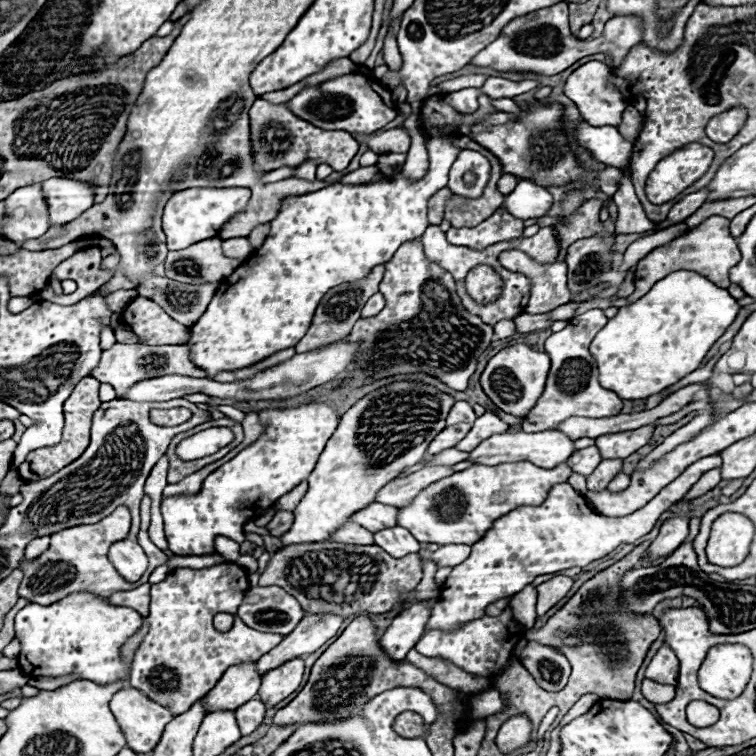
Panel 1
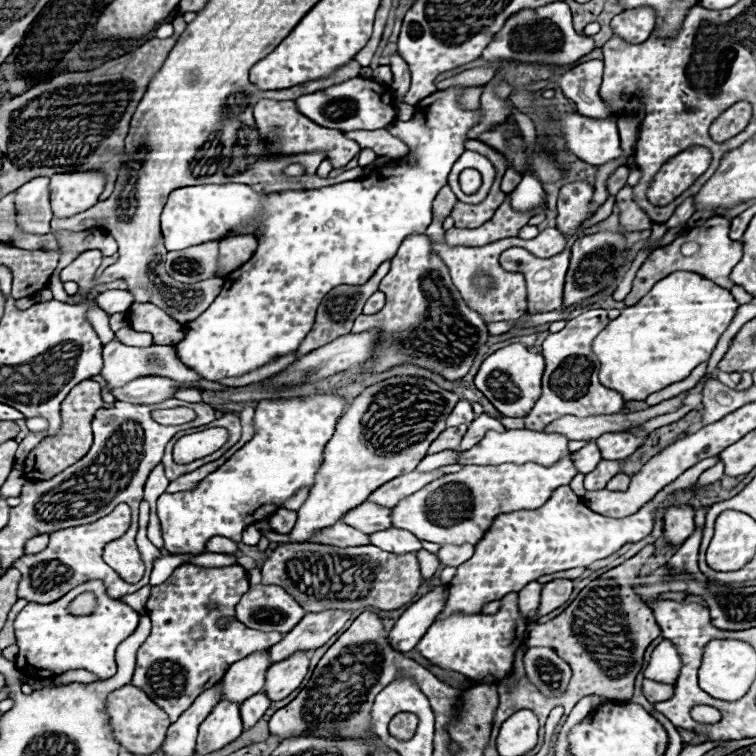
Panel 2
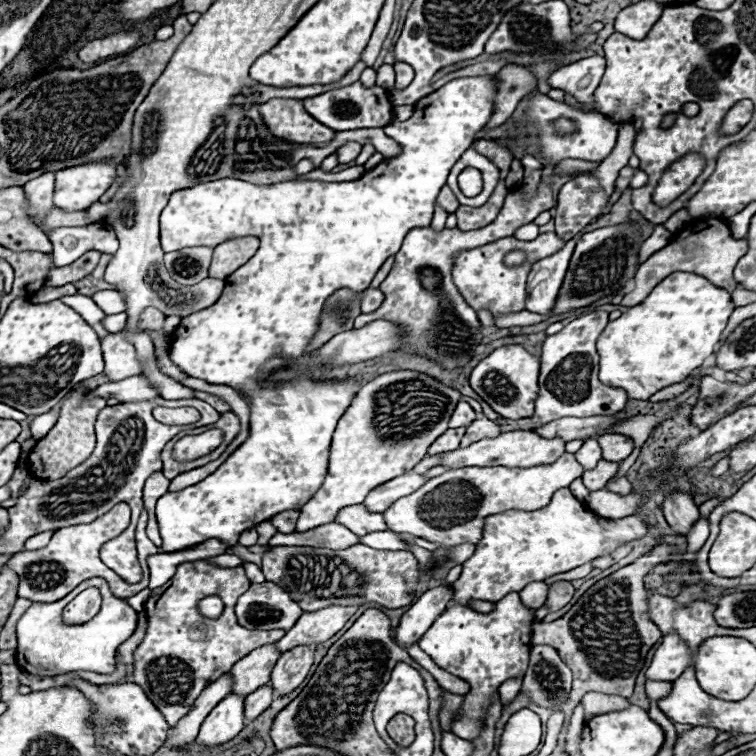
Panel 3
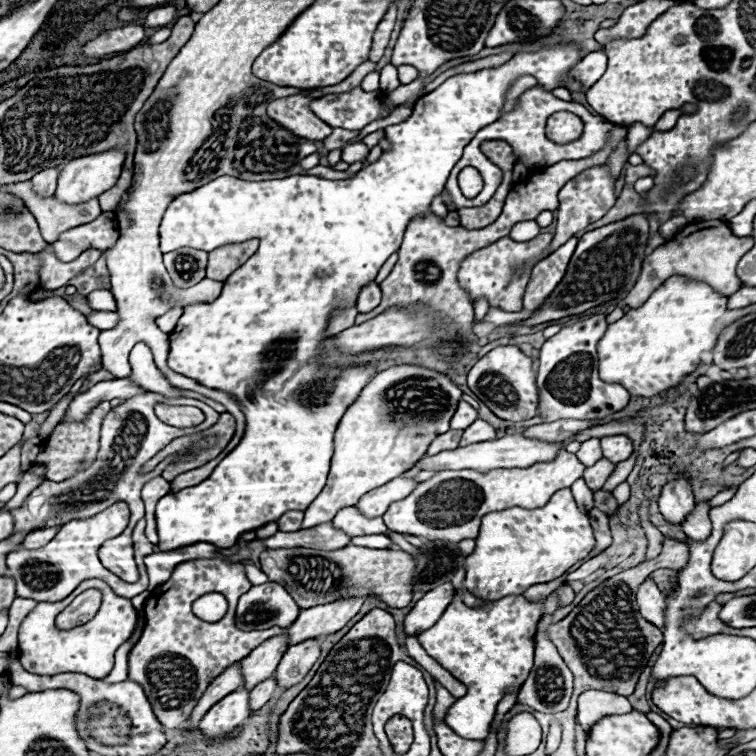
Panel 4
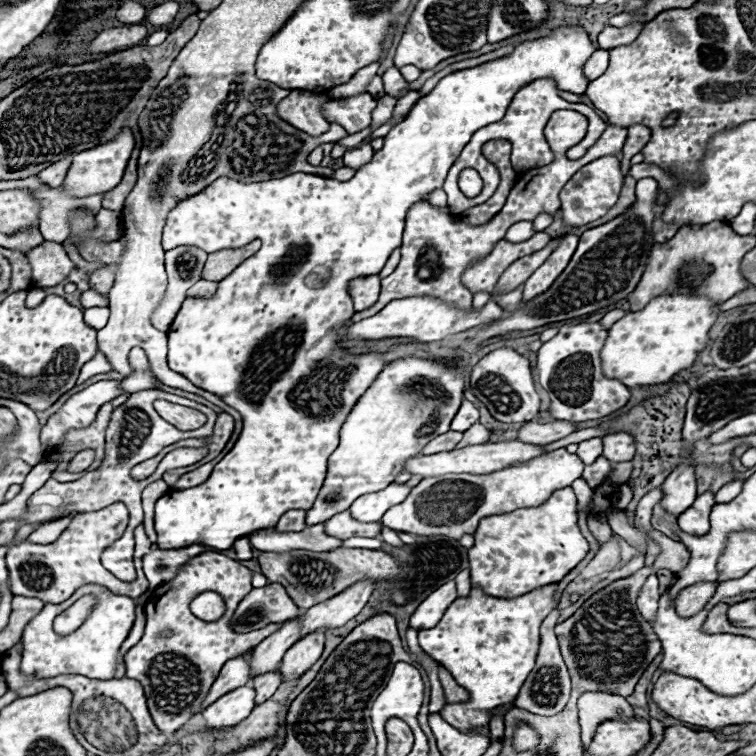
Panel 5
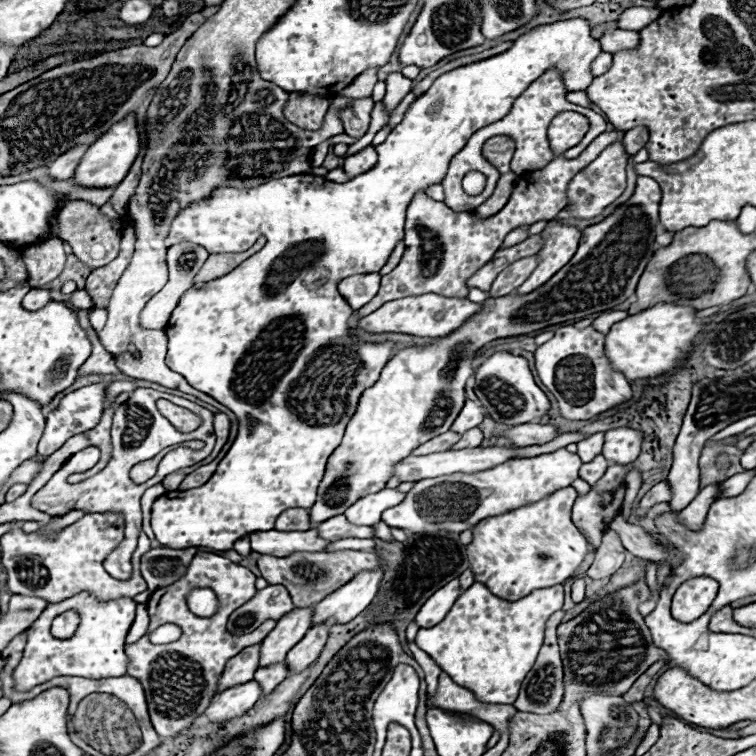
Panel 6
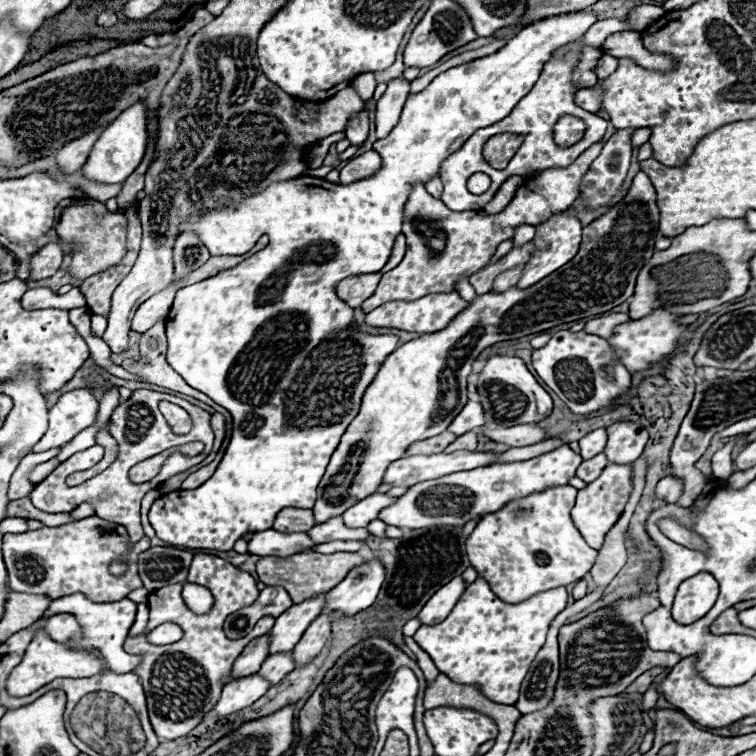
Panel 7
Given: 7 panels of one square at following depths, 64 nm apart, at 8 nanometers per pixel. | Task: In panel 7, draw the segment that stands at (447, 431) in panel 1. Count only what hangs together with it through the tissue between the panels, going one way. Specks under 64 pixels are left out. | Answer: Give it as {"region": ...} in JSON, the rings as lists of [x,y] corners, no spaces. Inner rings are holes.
{"region":[[[442,432],[442,434],[438,434],[438,436],[432,436],[432,438],[428,438],[428,440],[422,440],[422,442],[412,444],[412,446],[408,448],[406,456],[408,456],[408,454],[416,454],[416,452],[424,452],[424,454],[444,452],[444,448],[446,448],[448,444],[452,444],[452,440],[456,440],[456,436],[454,436],[452,432]]]}

